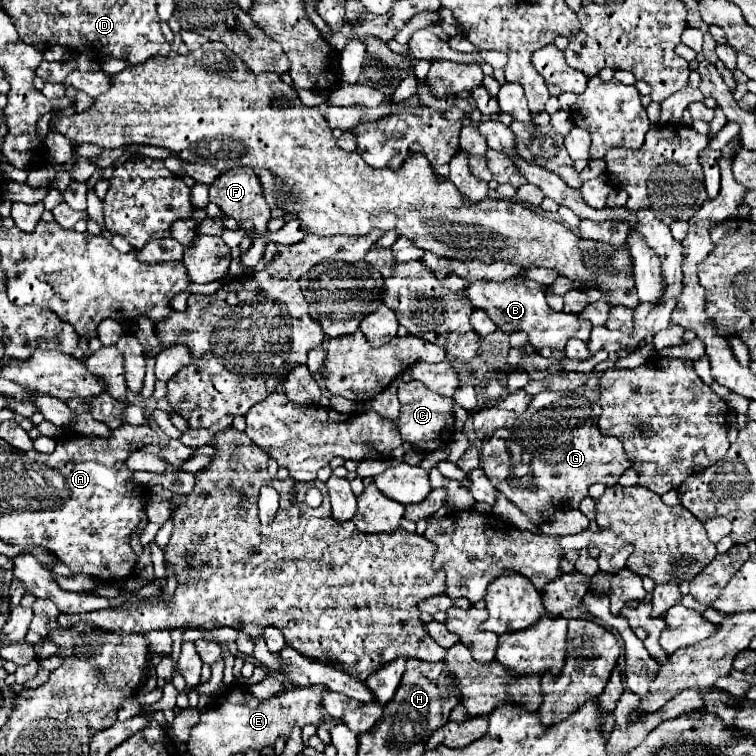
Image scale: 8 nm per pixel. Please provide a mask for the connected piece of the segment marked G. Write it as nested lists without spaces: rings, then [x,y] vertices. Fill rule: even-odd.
[[[599,379],[597,383],[587,381],[575,391],[545,391],[541,395],[557,395],[557,407],[539,411],[573,411],[573,417],[553,417],[551,413],[533,419],[519,417],[511,429],[497,429],[491,441],[483,441],[481,451],[487,479],[535,525],[547,521],[555,511],[571,507],[575,501],[579,507],[591,485],[603,483],[611,487],[631,467],[623,445],[599,433]]]

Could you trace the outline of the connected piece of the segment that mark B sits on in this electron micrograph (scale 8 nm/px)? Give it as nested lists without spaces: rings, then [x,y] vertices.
[[[515,279],[515,281],[505,281],[503,285],[499,283],[489,283],[489,281],[475,281],[469,285],[467,289],[467,297],[471,297],[471,303],[479,309],[485,309],[489,313],[489,317],[495,321],[495,325],[505,331],[505,333],[513,333],[513,331],[523,331],[529,335],[529,341],[533,347],[553,347],[553,349],[563,349],[567,345],[567,341],[571,337],[581,339],[581,341],[589,341],[591,335],[591,321],[575,317],[575,315],[567,315],[567,313],[555,313],[551,311],[551,307],[547,305],[545,299],[545,291],[539,283],[531,281],[531,279]]]

